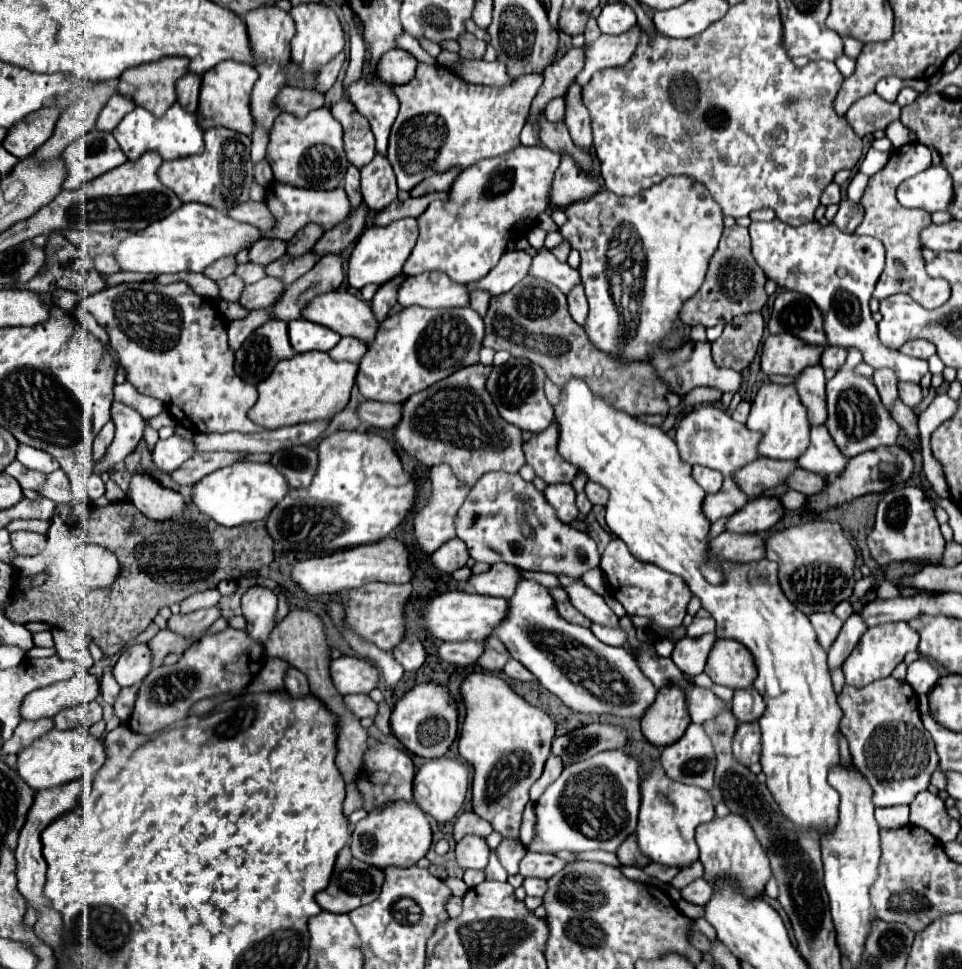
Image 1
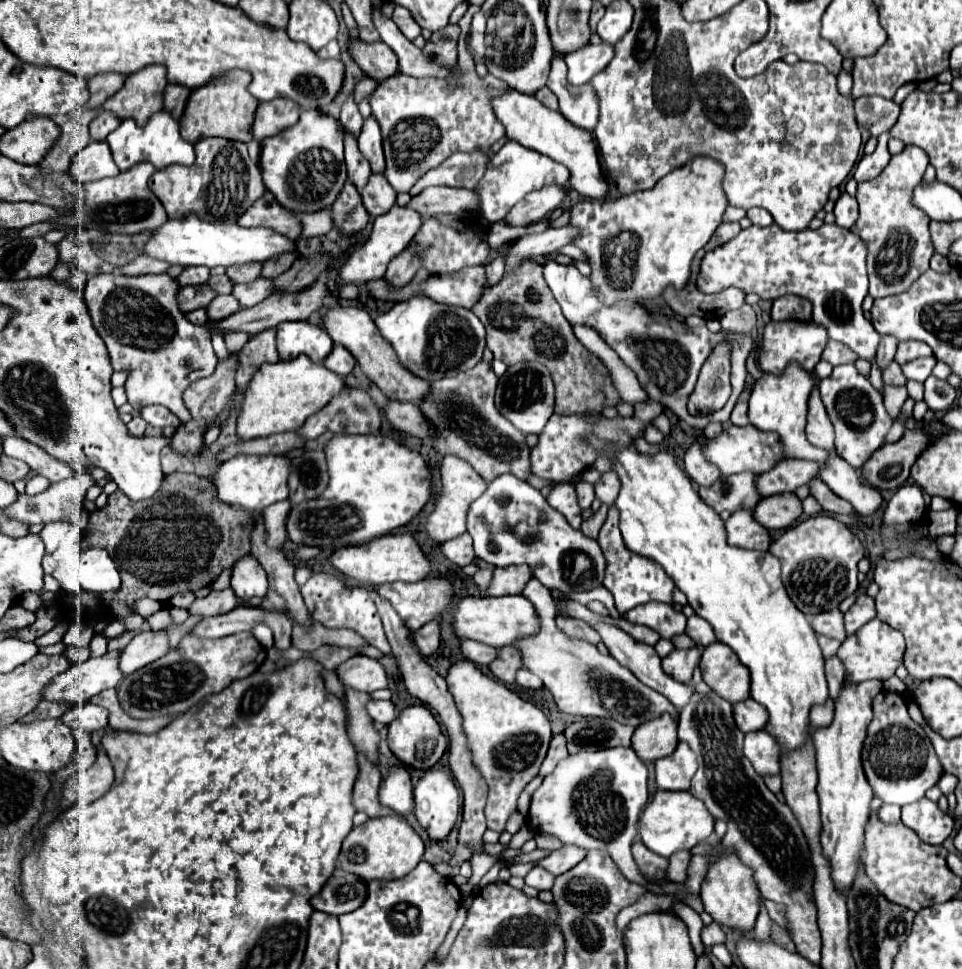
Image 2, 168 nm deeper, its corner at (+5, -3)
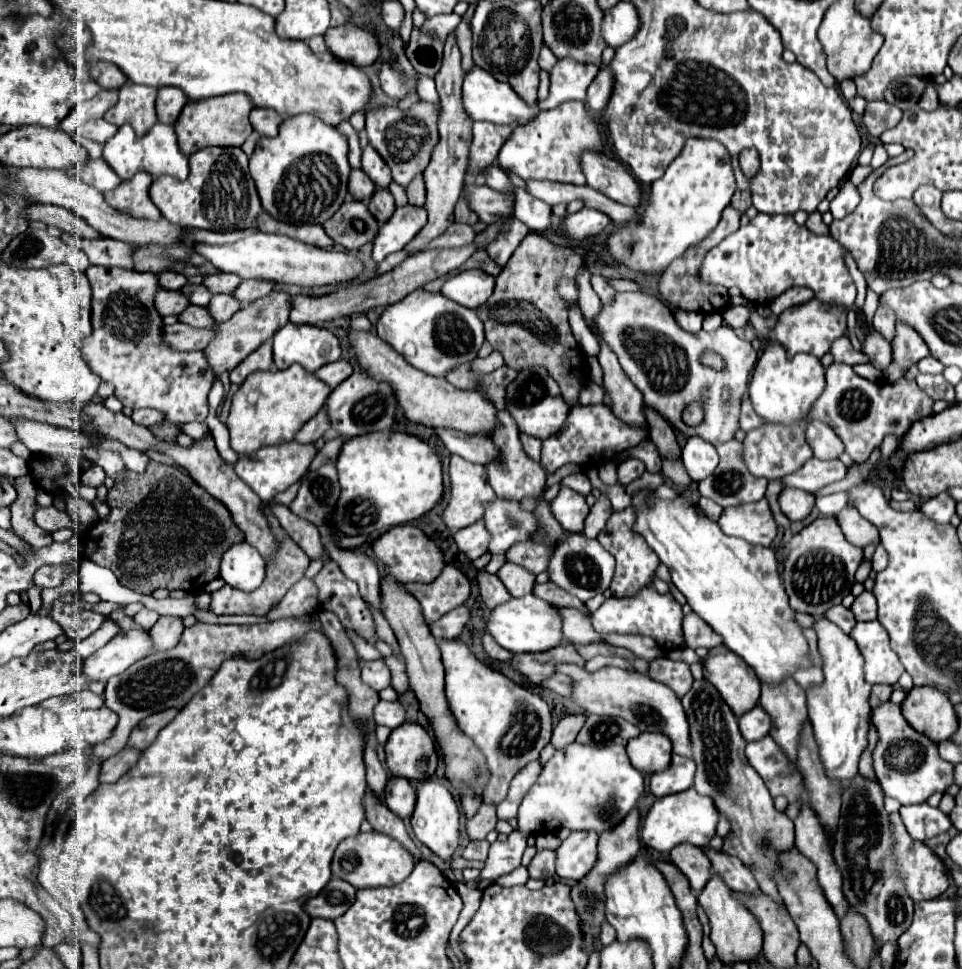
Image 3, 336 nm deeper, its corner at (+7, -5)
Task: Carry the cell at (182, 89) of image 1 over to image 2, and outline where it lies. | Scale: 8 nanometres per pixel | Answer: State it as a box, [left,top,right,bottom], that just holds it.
[164,84,190,120]

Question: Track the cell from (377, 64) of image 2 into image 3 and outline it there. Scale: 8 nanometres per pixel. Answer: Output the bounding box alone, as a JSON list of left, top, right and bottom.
[324,24,380,68]

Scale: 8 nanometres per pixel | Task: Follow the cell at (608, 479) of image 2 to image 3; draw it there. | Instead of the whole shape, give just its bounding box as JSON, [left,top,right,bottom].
[618,460,644,486]

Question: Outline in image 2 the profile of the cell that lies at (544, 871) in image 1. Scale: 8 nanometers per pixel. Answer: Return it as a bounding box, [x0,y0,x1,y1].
[538,844,588,876]

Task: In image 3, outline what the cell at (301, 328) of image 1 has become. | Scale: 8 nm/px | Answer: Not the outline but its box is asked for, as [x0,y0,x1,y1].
[272,322,340,372]

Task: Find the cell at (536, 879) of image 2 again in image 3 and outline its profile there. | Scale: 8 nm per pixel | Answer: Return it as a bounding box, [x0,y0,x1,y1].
[528,850,556,880]

